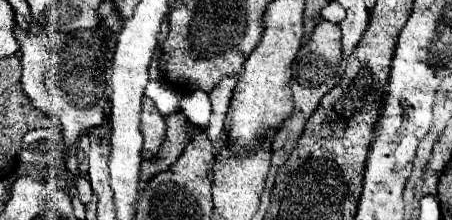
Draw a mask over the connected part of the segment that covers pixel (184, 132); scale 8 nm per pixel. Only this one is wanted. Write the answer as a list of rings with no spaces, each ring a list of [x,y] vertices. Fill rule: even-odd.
[[[178,111],[172,117],[166,117],[166,139],[162,143],[160,153],[152,159],[152,161],[144,161],[142,163],[142,171],[140,171],[140,179],[142,181],[150,181],[152,177],[156,177],[162,171],[168,171],[170,165],[174,165],[174,161],[182,155],[184,147],[192,141],[192,133],[194,129],[206,129],[206,127],[196,127],[194,123],[188,121],[188,117]]]

